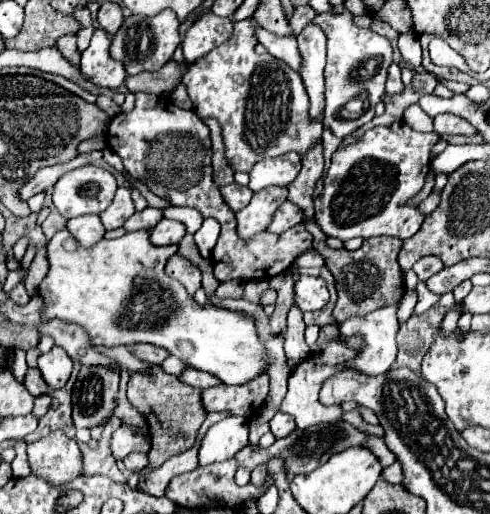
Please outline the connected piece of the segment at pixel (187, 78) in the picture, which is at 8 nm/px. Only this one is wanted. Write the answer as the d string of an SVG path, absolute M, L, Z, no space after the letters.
M252 19L236 21L232 37L206 57L194 61L182 77L198 117L216 117L222 125L226 143L226 159L234 171L250 171L264 157L282 153L298 153L314 147L322 139L320 121L310 121L306 89L302 77L276 57L256 55L254 39L256 23Z

